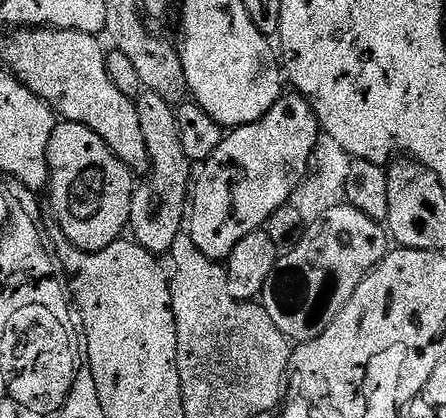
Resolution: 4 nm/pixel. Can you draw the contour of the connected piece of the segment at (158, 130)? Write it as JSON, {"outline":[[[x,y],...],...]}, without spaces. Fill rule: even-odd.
{"outline":[[[142,90],[136,100],[139,126],[143,129],[143,141],[149,154],[149,170],[145,184],[133,192],[129,227],[135,242],[152,255],[161,257],[175,245],[175,237],[183,233],[187,223],[187,200],[191,195],[191,164],[183,153],[179,141],[179,121],[174,104],[155,97],[155,93]]]}

